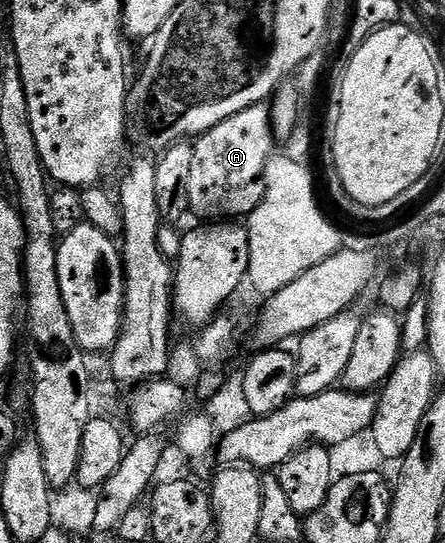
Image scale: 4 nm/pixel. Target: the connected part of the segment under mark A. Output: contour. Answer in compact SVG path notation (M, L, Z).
M257 102L236 116L228 116L216 128L199 134L193 143L192 172L188 172L188 206L200 220L234 220L247 217L266 191L266 163L276 149L270 133L270 108Z

